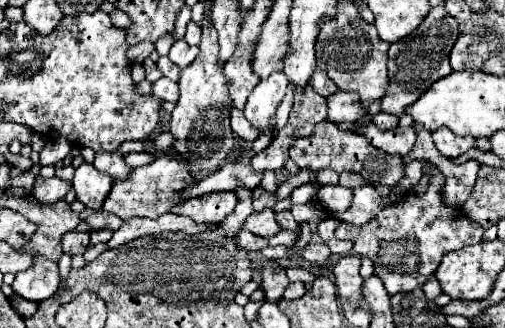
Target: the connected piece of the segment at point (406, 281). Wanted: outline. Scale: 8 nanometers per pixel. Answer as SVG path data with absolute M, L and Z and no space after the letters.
M425 161L423 173L429 173L429 185L423 195L407 193L399 203L381 209L373 221L365 225L339 223L335 231L337 239L347 239L353 243L353 255L369 257L373 261L375 275L385 283L389 295L423 287L435 275L437 265L445 253L479 243L483 239L485 229L481 225L469 221L469 217L465 217L459 207L453 209L443 203L445 175L439 171L439 167Z

